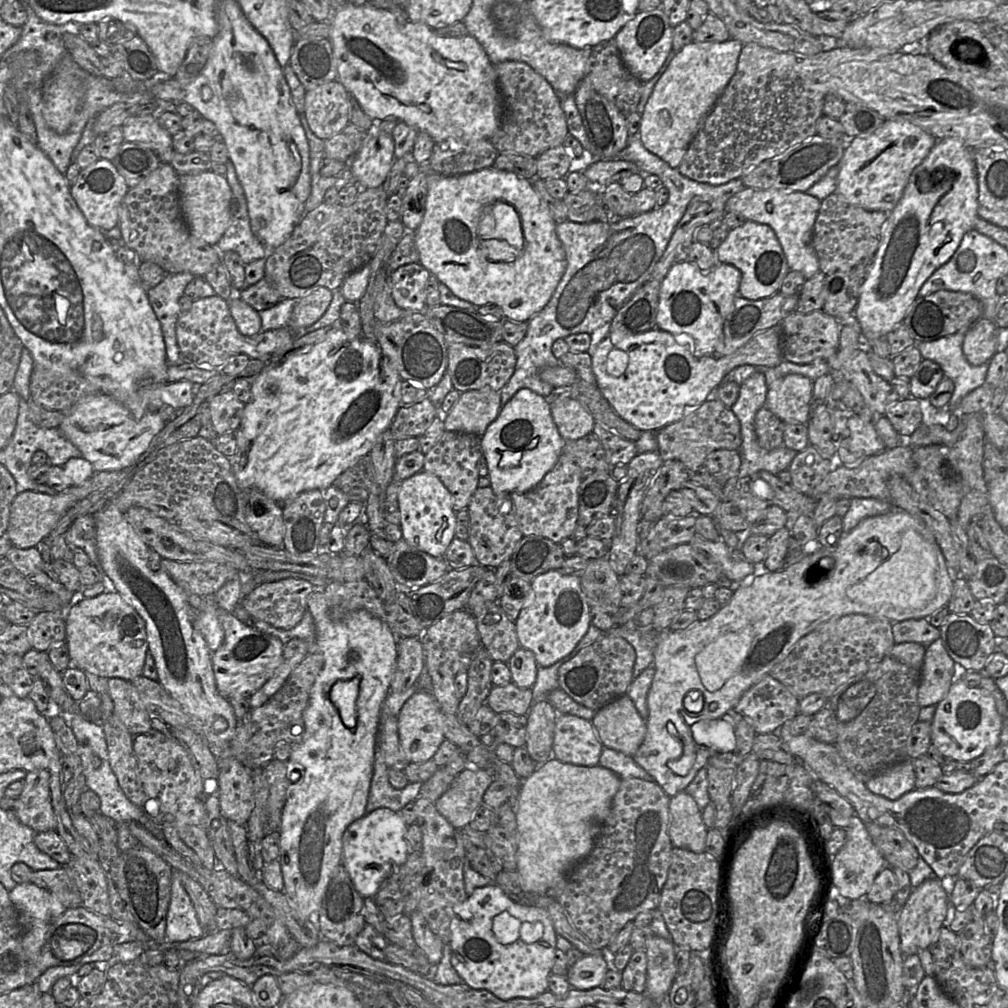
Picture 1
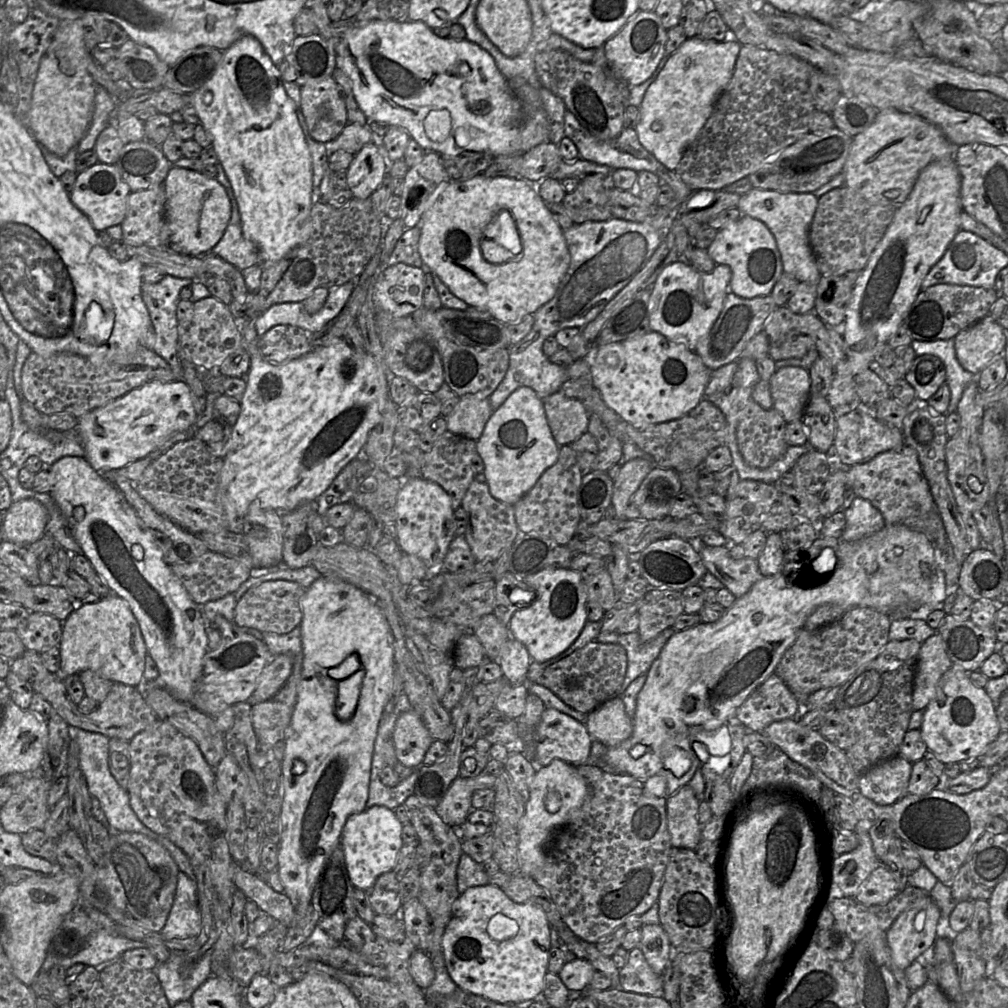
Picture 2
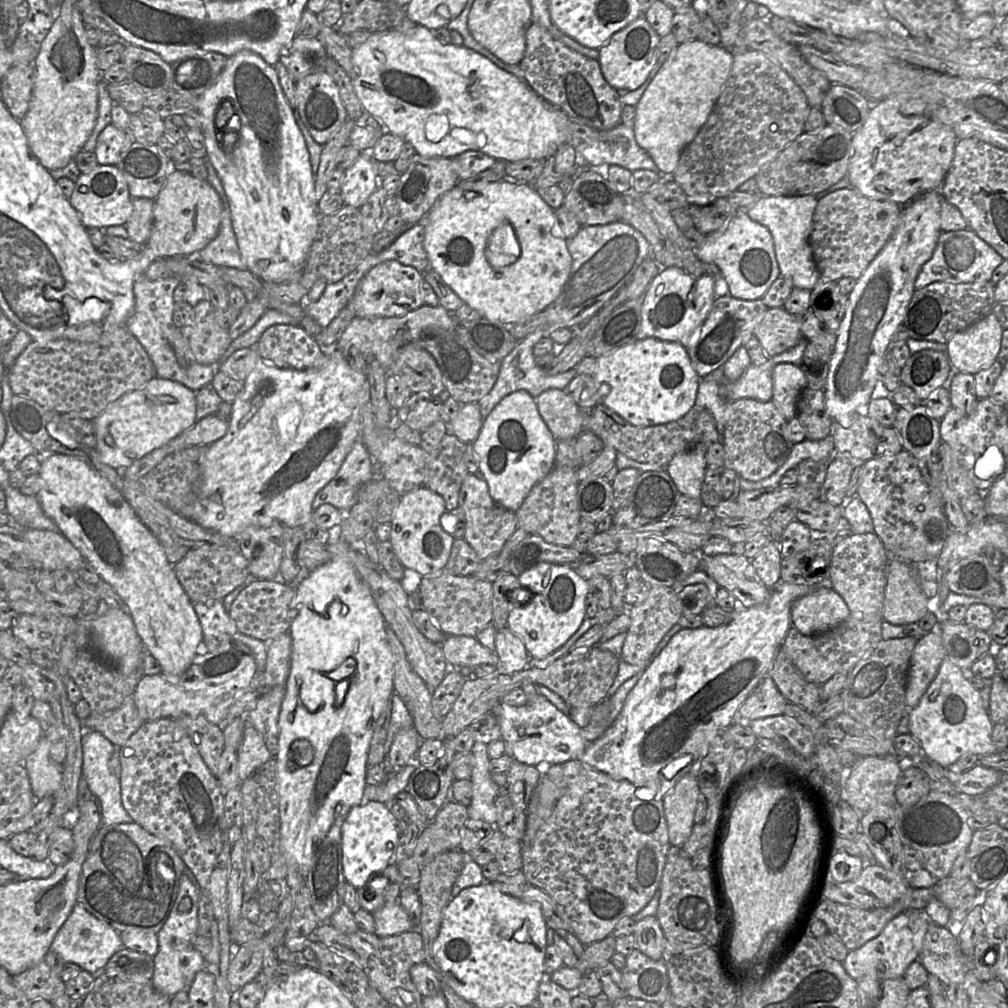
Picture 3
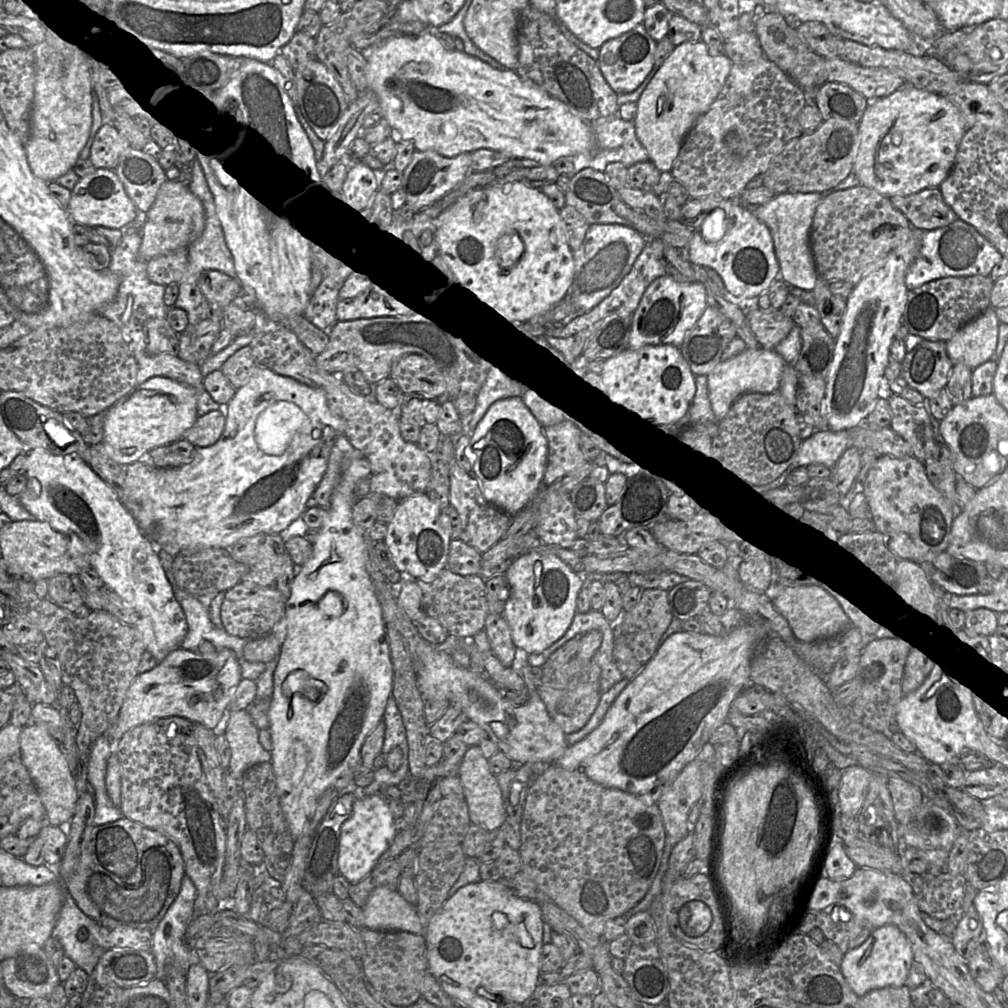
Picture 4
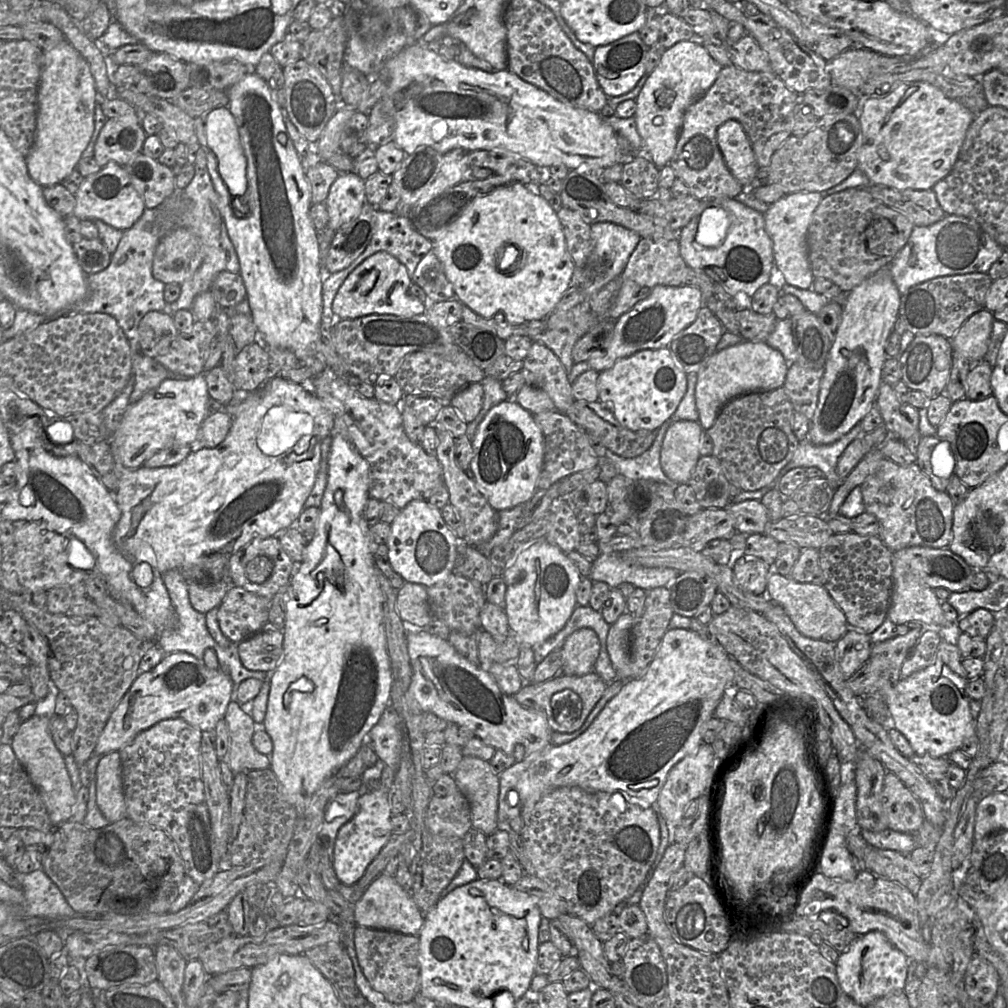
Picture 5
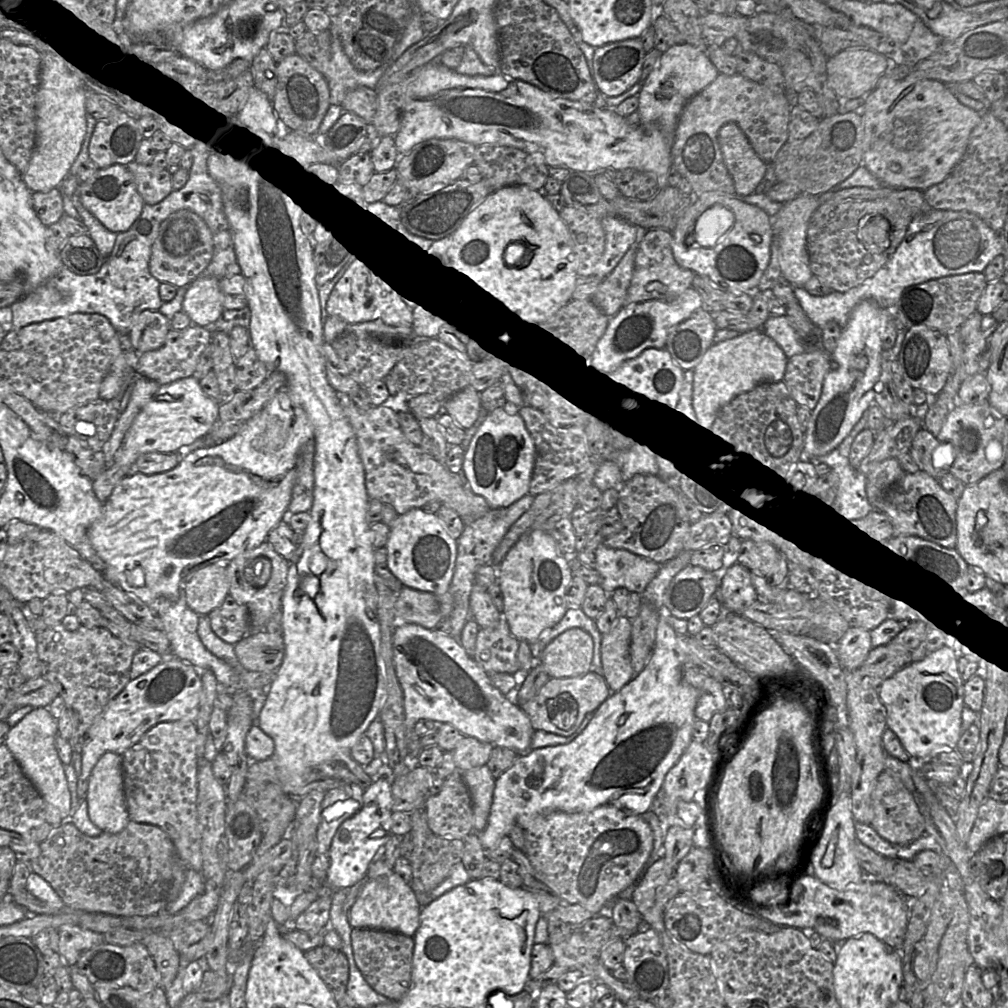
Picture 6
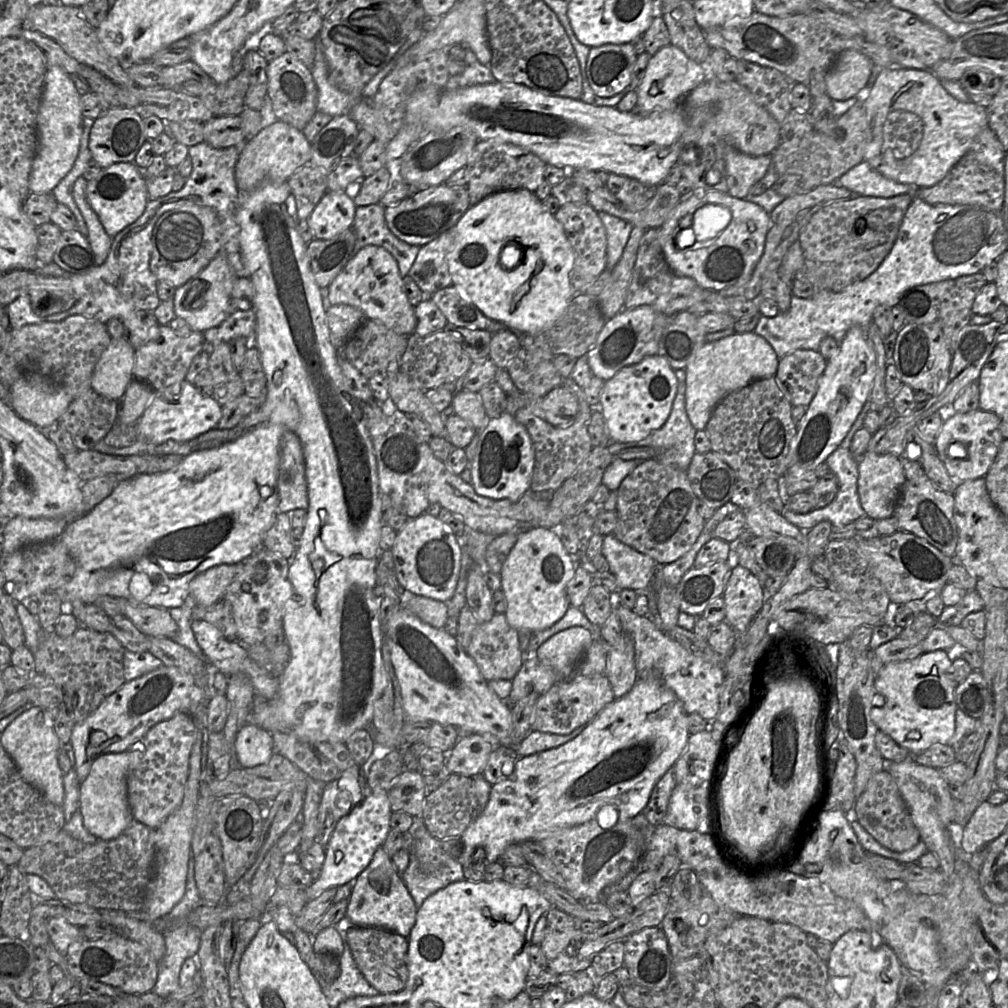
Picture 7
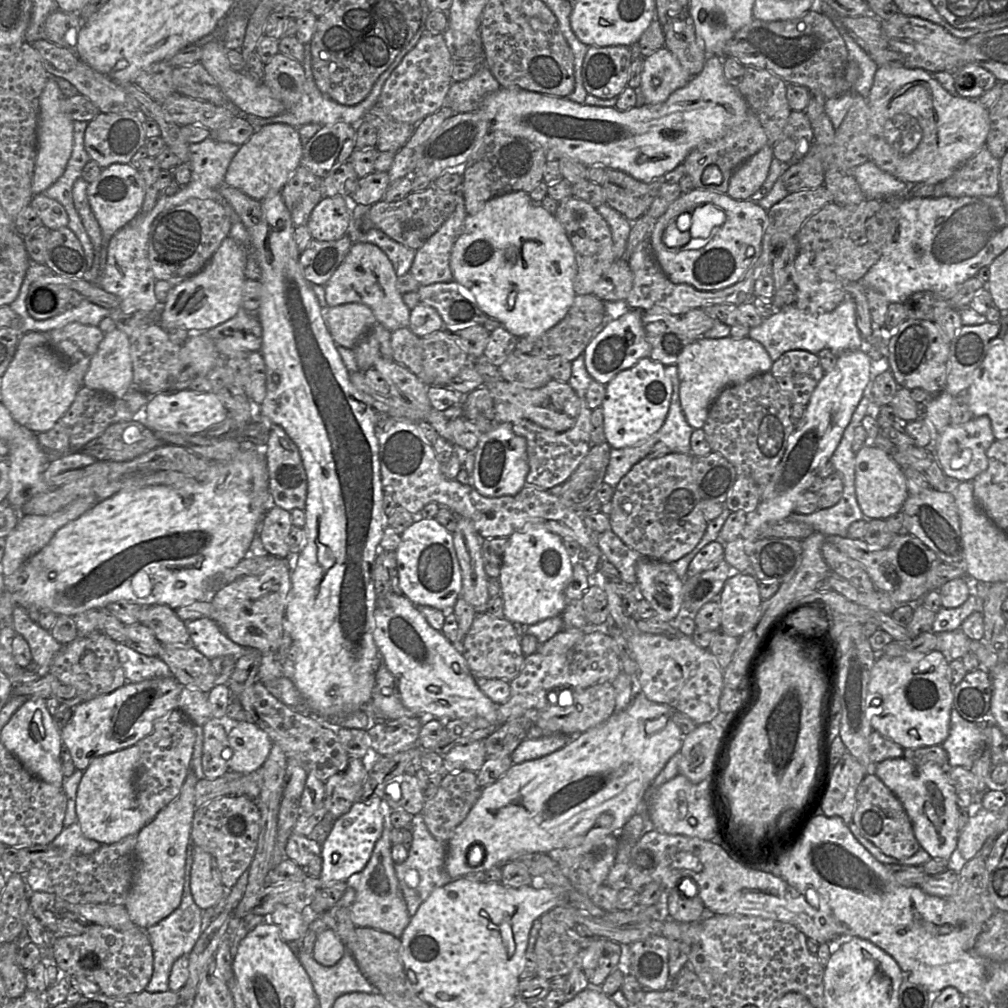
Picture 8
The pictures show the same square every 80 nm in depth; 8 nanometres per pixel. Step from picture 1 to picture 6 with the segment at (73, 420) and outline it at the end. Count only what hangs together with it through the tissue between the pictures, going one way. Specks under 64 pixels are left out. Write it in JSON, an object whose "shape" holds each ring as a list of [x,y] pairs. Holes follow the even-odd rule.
{"shape":[[[193,376],[179,379],[169,384],[161,385],[152,399],[141,409],[129,428],[123,444],[119,449],[114,462],[93,480],[93,491],[101,503],[105,503],[112,494],[116,485],[130,475],[130,468],[139,456],[149,452],[172,453],[179,448],[189,445],[198,438],[209,433],[219,420],[219,404],[208,397],[200,387],[199,380]]]}

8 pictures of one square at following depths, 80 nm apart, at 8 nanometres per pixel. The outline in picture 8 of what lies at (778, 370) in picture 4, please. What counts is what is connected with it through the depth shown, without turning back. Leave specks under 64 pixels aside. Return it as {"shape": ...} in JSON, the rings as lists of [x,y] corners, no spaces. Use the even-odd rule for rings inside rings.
{"shape":[[[727,336],[693,340],[676,364],[681,408],[688,424],[693,429],[702,428],[711,404],[725,387],[743,383],[755,375],[770,371],[773,362],[764,346],[748,336],[741,339]]]}

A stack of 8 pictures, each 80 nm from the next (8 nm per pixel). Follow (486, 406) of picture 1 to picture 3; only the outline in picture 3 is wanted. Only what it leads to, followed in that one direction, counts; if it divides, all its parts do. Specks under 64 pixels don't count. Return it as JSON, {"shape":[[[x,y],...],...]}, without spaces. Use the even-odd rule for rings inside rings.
{"shape":[[[478,403],[461,404],[456,417],[447,425],[447,433],[472,444],[480,433],[483,421]]]}

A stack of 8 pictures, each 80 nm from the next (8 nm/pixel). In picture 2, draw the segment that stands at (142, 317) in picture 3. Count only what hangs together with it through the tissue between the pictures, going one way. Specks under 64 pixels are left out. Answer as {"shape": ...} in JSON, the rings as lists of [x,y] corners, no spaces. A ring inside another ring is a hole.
{"shape":[[[167,274],[158,283],[143,281],[141,285],[142,299],[151,320],[151,330],[144,337],[144,347],[161,356],[170,365],[177,378],[182,378],[182,369],[178,357],[178,321],[176,316],[177,304],[180,300],[179,293],[183,287],[190,285],[192,289],[190,301],[192,303],[210,296],[208,288],[201,281],[193,281],[189,278],[177,278]]]}

